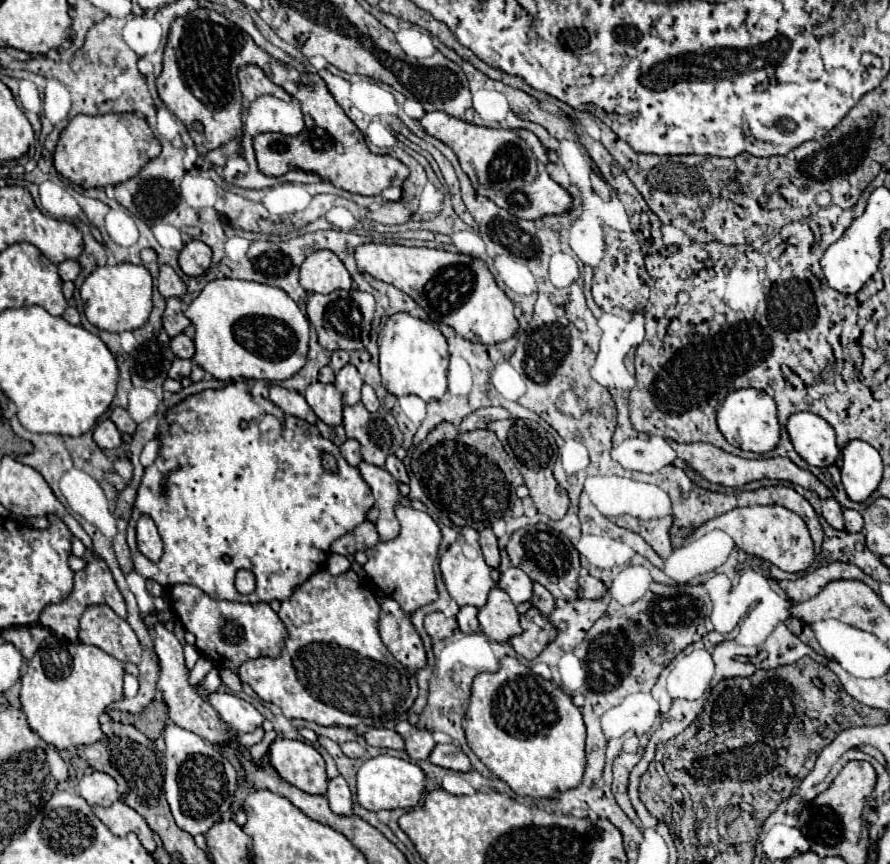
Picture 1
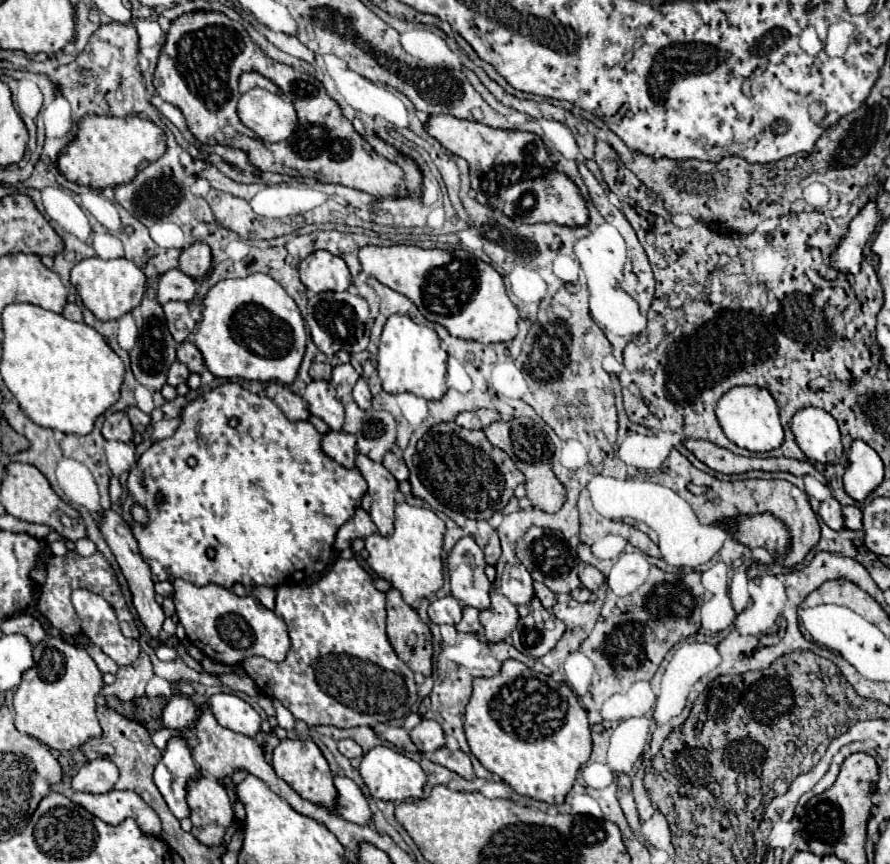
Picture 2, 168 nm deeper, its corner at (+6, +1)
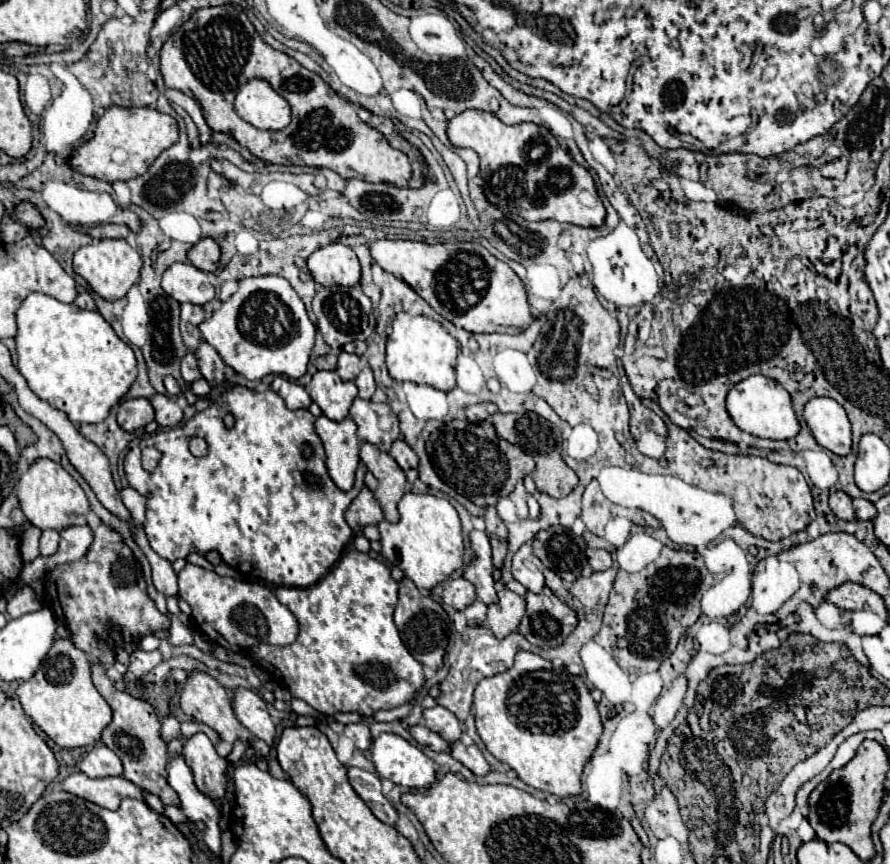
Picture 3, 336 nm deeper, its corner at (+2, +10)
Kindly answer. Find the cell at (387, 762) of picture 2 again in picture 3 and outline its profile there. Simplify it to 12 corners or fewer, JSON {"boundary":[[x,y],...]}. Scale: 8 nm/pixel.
{"boundary":[[396,734],[372,742],[380,778],[406,788],[430,786],[436,764]]}

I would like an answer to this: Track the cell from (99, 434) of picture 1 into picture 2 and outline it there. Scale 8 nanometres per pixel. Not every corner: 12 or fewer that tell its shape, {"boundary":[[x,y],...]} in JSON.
{"boundary":[[126,411],[104,419],[104,439],[132,441],[134,429]]}

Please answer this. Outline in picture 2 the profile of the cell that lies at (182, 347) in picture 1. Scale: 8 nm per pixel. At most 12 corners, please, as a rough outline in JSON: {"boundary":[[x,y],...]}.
{"boundary":[[190,341],[178,345],[178,361],[190,373],[204,373],[202,353]]}

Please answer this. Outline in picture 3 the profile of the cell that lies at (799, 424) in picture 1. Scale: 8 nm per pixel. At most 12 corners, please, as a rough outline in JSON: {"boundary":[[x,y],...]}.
{"boundary":[[812,398],[804,420],[816,442],[846,456],[852,432],[844,408]]}

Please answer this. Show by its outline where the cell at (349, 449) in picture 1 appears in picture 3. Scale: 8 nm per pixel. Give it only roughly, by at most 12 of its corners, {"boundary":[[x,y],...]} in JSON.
{"boundary":[[316,418],[326,468],[340,490],[360,462],[356,424]]}

